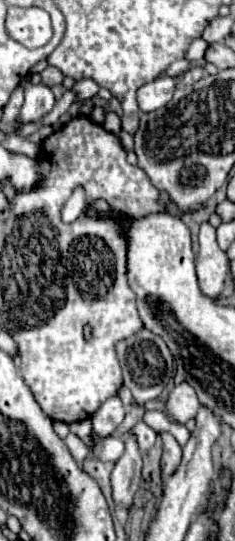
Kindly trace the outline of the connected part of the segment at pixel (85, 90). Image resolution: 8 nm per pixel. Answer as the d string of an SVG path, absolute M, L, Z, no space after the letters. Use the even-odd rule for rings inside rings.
M82 79L82 81L78 81L76 85L74 85L74 91L78 93L78 97L82 99L82 101L86 101L86 99L90 99L92 95L96 95L98 93L98 83L94 81L94 79Z

